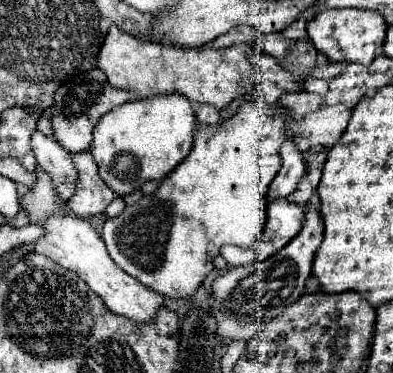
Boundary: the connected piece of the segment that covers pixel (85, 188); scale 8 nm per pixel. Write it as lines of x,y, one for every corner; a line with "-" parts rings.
88,150
80,154
72,154
72,162
78,172
78,184
74,196
68,202
70,210
78,218
104,214
108,204
114,200
114,192
98,176
98,168
94,164
92,154

